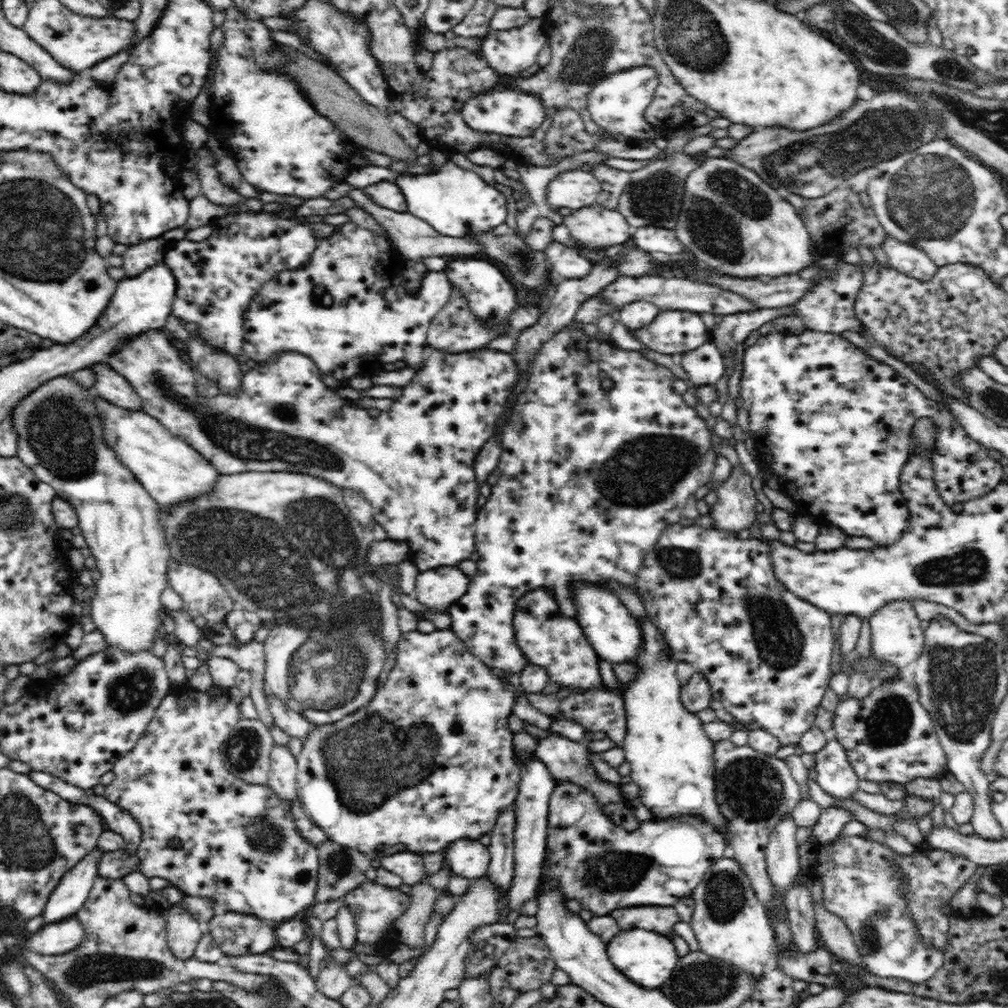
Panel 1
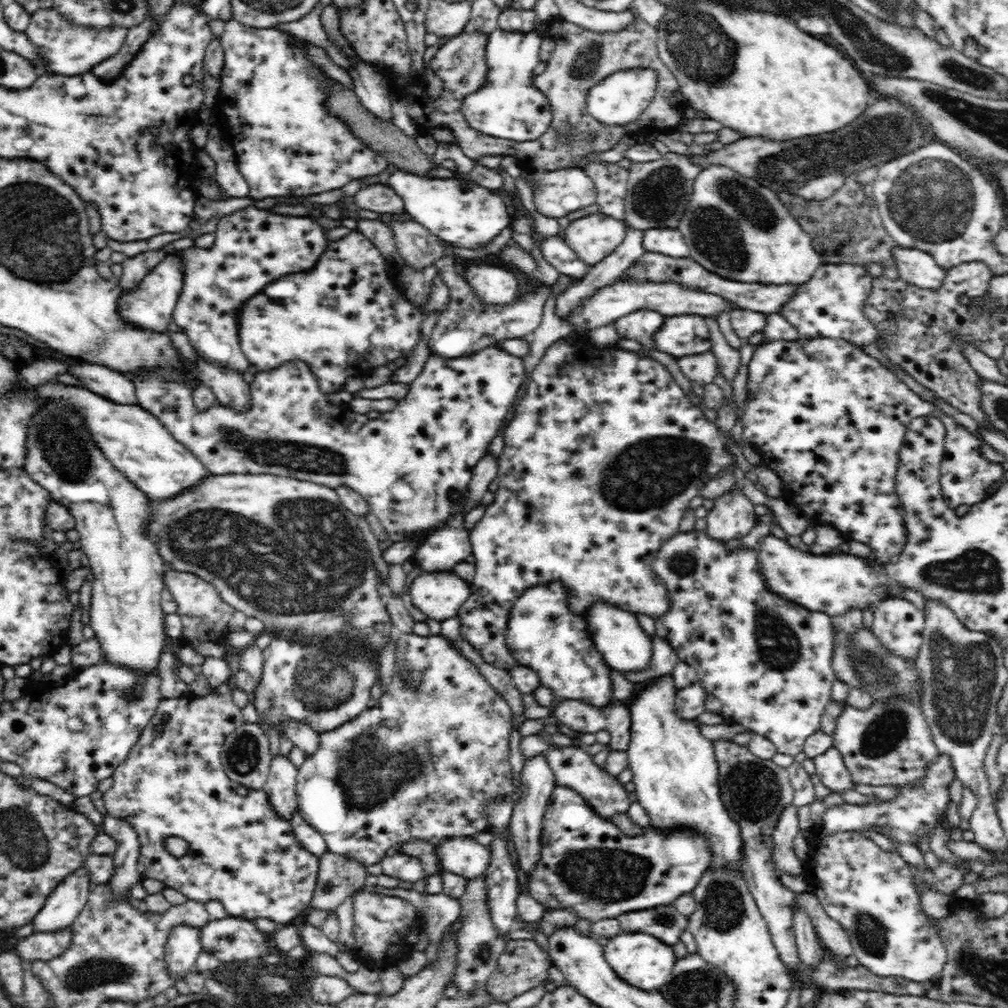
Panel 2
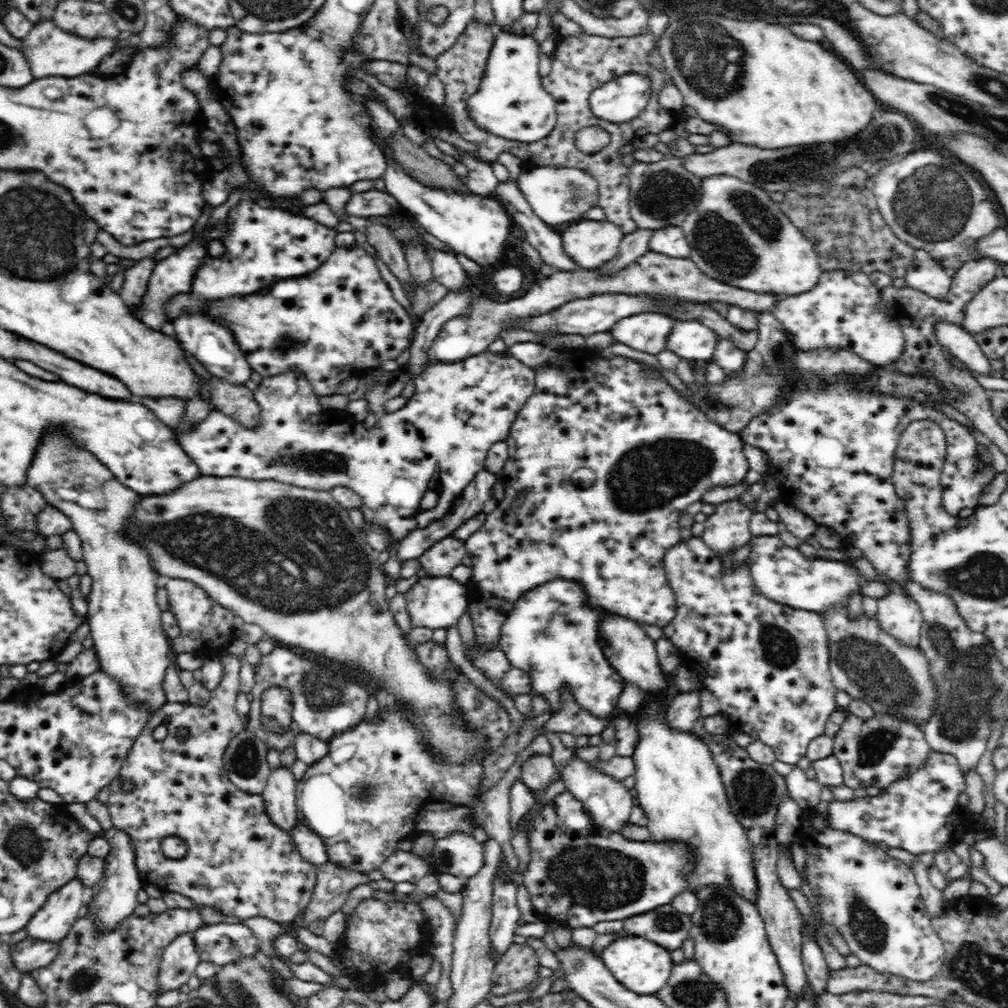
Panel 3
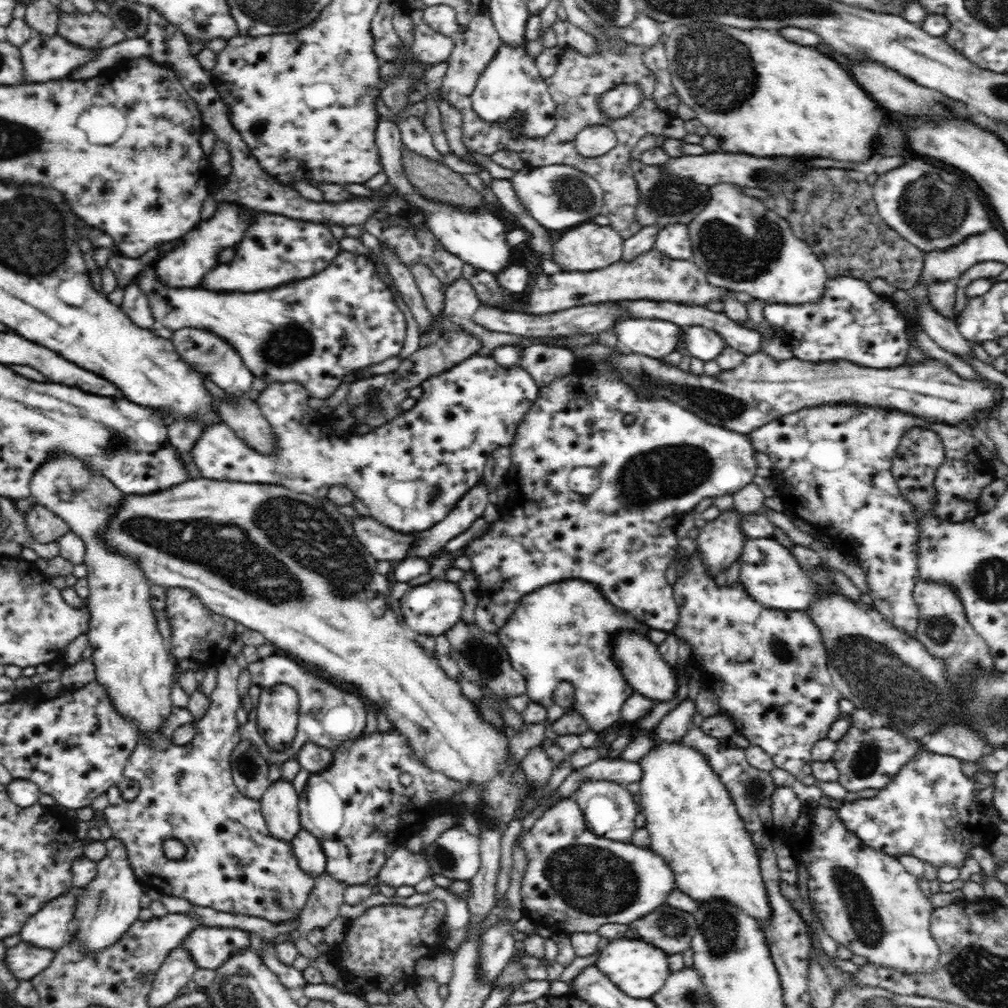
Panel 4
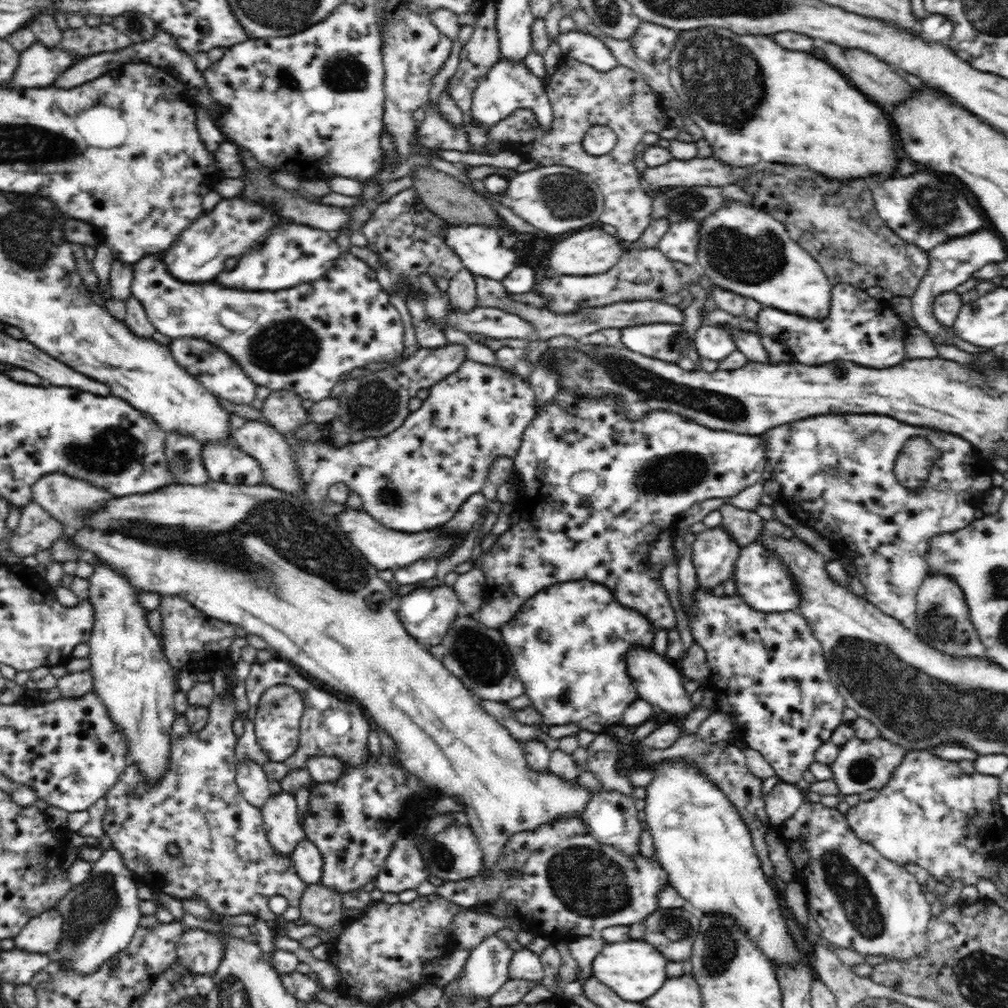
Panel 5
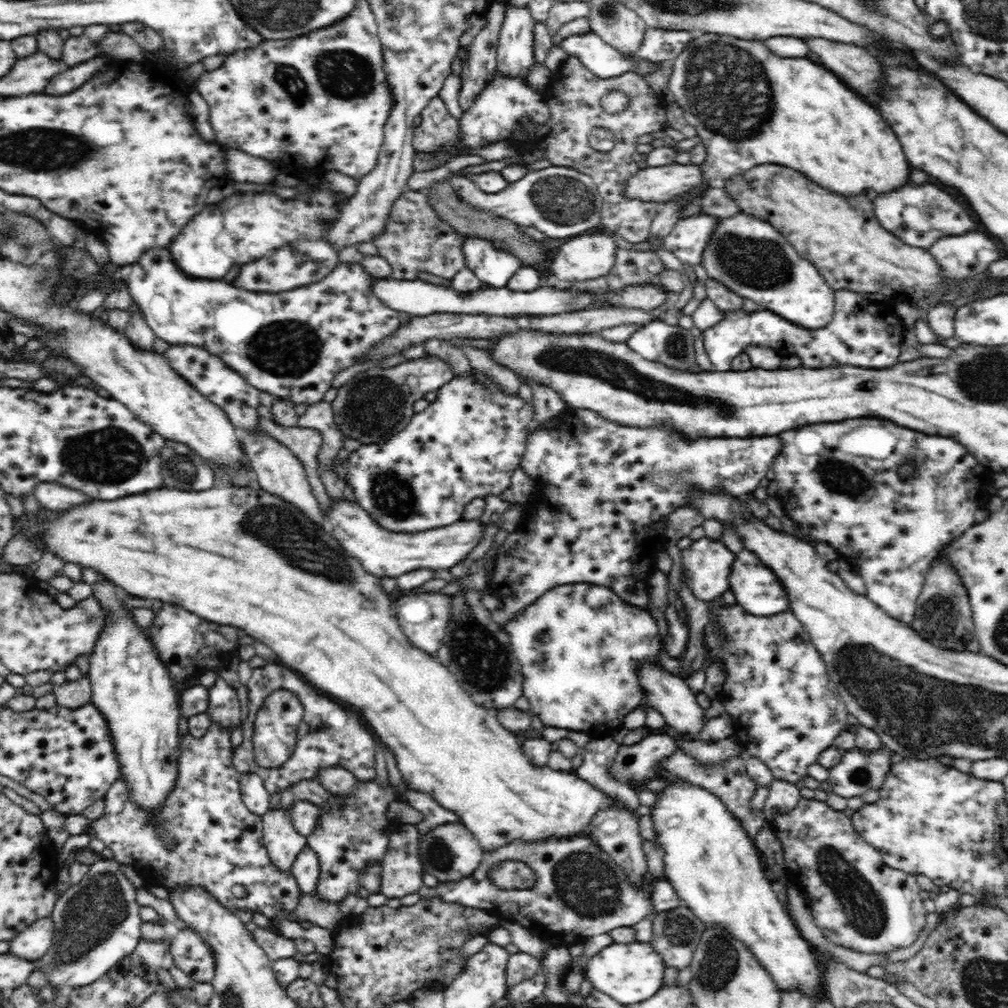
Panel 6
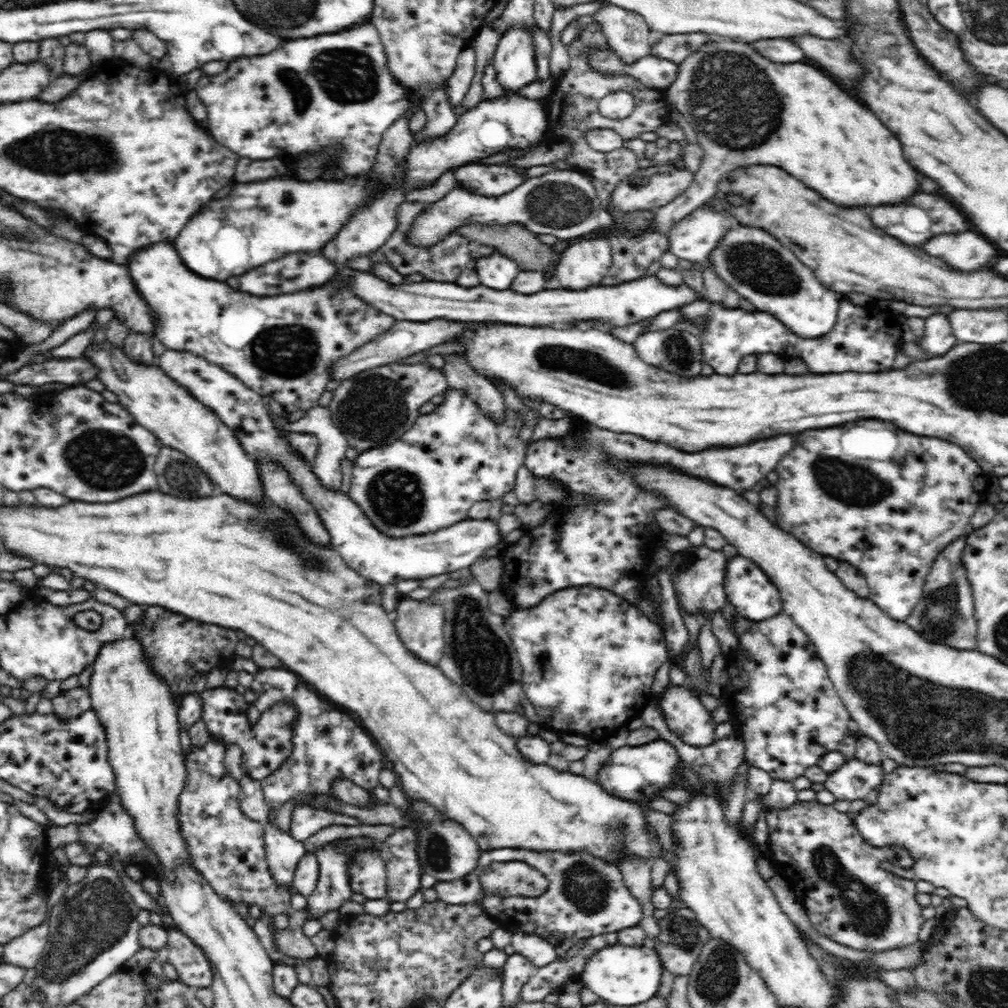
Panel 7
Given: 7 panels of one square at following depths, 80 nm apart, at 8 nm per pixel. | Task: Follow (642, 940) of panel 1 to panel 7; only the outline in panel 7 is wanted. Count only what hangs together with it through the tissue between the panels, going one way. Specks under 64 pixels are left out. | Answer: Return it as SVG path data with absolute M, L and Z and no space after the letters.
M618 943L596 952L586 963L580 978L585 987L610 1005L632 1006L655 996L662 972L663 964L659 954L648 944L642 945L642 948L634 948L634 945Z

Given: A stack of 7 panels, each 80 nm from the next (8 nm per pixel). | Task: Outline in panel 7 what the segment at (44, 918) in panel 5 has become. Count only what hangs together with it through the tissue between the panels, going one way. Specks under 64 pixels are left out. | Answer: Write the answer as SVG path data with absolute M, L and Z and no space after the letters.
M48 923L24 931L22 936L13 938L8 944L3 945L1 957L20 968L35 968L46 946L48 931Z

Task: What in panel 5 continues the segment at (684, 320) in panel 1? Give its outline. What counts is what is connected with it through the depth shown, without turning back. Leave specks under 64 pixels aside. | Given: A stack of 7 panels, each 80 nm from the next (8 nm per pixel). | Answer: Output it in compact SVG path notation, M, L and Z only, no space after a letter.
M702 325L696 330L695 347L700 358L708 362L723 362L734 350L734 327L730 325Z

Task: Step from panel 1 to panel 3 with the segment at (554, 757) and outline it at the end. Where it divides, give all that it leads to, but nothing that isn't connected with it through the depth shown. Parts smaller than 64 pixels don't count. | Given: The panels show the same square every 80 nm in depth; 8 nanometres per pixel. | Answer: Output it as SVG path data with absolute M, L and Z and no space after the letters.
M573 755L573 759L563 769L560 780L566 783L566 790L582 801L585 811L589 813L597 828L604 828L606 832L622 833L622 828L628 824L628 818L634 808L634 796L622 781L602 774L591 766L590 762L582 761L576 755Z

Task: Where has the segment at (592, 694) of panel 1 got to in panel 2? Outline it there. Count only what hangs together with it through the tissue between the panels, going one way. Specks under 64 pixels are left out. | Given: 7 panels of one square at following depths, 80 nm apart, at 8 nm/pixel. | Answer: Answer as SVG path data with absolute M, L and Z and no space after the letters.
M566 699L562 701L553 711L553 715L541 719L523 719L519 730L523 736L538 735L544 730L546 724L557 727L568 727L574 732L583 734L594 734L599 730L608 730L611 740L608 744L610 750L626 752L627 742L630 740L630 711L626 703L618 700L608 702L604 708L596 708L593 704L582 702L581 700Z

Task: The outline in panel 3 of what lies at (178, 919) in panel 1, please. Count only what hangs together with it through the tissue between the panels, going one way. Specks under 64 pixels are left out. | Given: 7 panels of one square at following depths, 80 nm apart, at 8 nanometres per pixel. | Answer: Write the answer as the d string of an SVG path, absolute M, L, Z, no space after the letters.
M192 933L180 934L174 938L162 953L160 991L158 995L168 990L178 990L195 976L196 966L200 962Z

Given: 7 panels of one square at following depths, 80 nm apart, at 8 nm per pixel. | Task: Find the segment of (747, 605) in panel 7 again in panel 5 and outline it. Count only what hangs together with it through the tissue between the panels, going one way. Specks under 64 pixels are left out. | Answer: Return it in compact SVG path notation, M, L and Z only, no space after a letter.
M752 542L740 549L733 575L738 594L758 612L794 611L800 604L797 584L794 584L789 568L763 544Z

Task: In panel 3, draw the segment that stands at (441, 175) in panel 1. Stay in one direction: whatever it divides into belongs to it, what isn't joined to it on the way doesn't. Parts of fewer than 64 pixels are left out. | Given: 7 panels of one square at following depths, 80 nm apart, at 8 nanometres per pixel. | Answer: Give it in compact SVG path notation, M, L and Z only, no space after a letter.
M383 150L383 154L386 156L388 166L381 178L380 185L399 202L400 206L405 208L405 211L408 212L410 216L418 221L418 224L422 225L424 230L430 232L432 236L435 236L438 240L444 242L444 244L447 244L453 252L464 254L464 256L467 256L470 260L474 260L476 264L481 266L495 266L500 262L507 243L510 242L510 226L512 226L514 222L507 213L507 210L495 196L478 196L472 192L470 192L470 194L467 194L467 192L458 194L457 192L450 192L449 190L428 188L421 182L419 183L408 176L398 164L392 163L386 150Z

